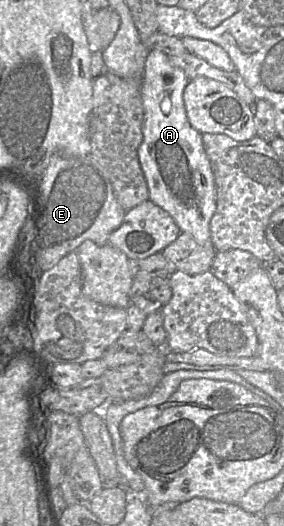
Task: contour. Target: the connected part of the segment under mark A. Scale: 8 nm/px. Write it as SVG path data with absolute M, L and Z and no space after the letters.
M156 48L150 49L141 86L144 121L138 158L147 183L149 200L165 210L181 232L190 234L198 244L205 245L211 241L210 220L216 209L215 183L211 164L202 143L202 134L191 126L186 115L183 92L189 81L182 69L170 63L167 54Z

